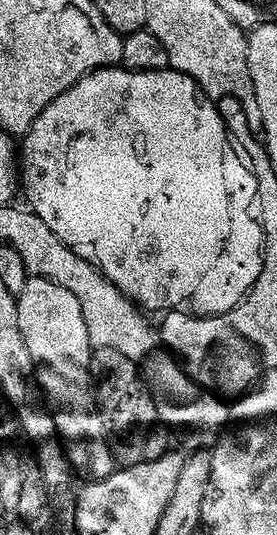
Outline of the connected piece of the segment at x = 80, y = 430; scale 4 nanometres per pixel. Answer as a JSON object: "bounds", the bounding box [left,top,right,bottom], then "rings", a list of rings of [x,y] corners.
{"bounds":[17,278,119,482],"rings":[[[31,278],[17,297],[17,309],[19,330],[23,330],[27,350],[31,350],[31,358],[37,366],[37,383],[48,407],[56,413],[58,435],[65,443],[70,465],[90,476],[93,482],[105,482],[119,465],[113,454],[113,444],[105,441],[107,429],[91,387],[91,361],[95,349],[89,343],[79,298],[55,282]]]}

